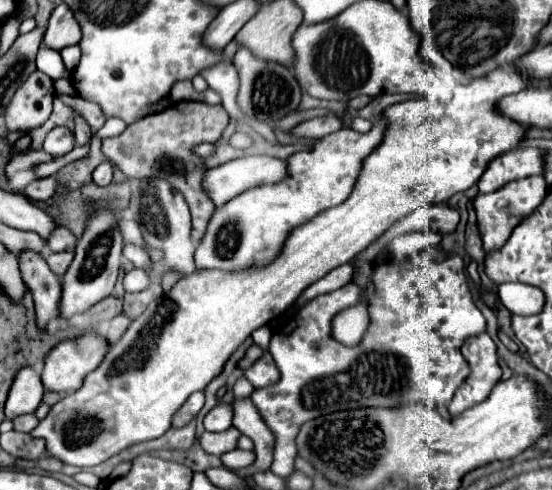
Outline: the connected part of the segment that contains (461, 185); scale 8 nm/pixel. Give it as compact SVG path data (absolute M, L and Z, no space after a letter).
M504 66L490 72L490 76L482 76L482 80L472 80L466 86L458 86L450 104L434 104L434 116L432 106L426 98L388 106L382 112L388 122L384 140L372 150L370 156L362 160L358 180L342 204L326 208L310 222L296 226L288 234L282 252L266 266L226 274L222 270L196 270L178 280L168 296L146 306L144 314L140 314L128 326L124 336L110 346L98 370L86 376L82 388L54 404L48 416L40 420L40 424L32 430L32 434L46 440L46 450L50 456L56 456L62 462L80 468L96 466L132 444L162 436L170 428L172 416L186 402L186 398L194 392L204 390L222 372L230 354L256 328L264 326L272 318L280 316L286 308L290 308L304 288L308 288L332 268L350 262L356 254L380 238L392 224L402 220L418 206L430 206L434 202L440 204L446 202L452 194L468 190L474 182L478 182L492 158L516 148L516 144L524 138L524 126L510 118L494 114L492 108L498 98L520 92L528 84L530 80L526 80L526 76L522 76L514 66Z

